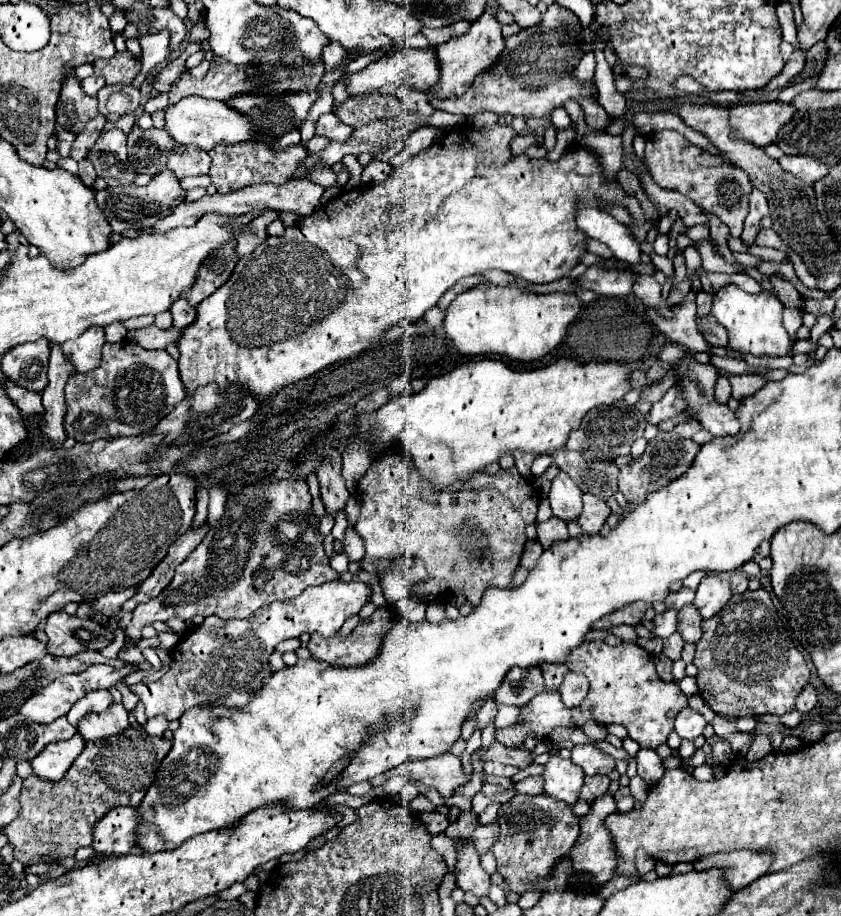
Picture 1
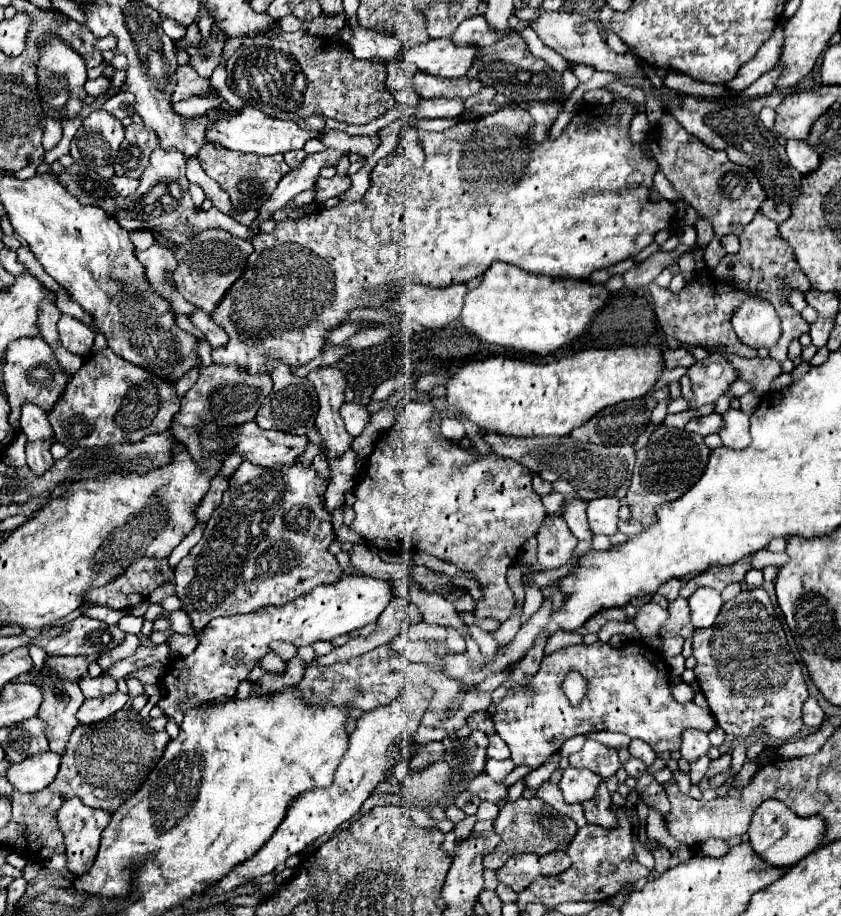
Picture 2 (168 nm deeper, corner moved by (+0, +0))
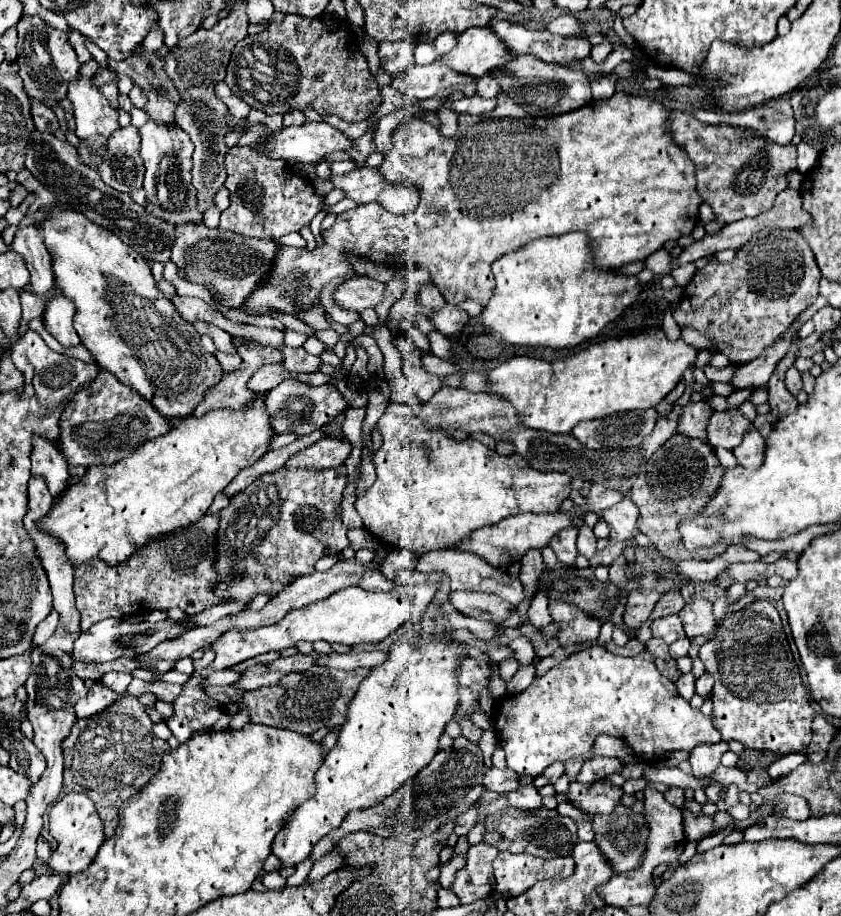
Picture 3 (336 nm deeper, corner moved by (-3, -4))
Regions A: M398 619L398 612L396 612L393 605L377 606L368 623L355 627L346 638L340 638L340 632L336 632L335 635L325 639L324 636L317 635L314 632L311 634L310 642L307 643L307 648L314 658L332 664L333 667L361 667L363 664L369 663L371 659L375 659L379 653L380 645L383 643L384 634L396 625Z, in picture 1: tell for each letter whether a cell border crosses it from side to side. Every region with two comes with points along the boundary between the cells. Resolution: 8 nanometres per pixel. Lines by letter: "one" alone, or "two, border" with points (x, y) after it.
A: one

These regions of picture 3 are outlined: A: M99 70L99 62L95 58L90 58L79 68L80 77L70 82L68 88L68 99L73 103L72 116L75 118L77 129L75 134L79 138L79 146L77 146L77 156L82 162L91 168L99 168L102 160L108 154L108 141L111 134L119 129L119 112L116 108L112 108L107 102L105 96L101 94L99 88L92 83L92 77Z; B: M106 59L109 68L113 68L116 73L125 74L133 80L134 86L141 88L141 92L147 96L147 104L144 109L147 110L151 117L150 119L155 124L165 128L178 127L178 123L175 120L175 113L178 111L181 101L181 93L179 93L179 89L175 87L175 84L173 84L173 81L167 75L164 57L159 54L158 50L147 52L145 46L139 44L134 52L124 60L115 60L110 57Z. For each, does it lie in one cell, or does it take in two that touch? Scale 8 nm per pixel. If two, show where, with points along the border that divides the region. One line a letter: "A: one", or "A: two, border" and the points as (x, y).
A: one
B: one

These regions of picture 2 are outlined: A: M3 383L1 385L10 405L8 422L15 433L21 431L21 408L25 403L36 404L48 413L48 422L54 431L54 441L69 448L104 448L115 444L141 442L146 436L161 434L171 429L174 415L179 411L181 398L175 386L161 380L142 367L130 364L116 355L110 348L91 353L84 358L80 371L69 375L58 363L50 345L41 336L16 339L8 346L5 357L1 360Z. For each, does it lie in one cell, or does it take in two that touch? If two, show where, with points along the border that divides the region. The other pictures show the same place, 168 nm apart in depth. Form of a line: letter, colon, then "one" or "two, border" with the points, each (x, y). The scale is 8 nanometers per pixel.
A: two, border (73, 375), (66, 384), (63, 393), (48, 413)

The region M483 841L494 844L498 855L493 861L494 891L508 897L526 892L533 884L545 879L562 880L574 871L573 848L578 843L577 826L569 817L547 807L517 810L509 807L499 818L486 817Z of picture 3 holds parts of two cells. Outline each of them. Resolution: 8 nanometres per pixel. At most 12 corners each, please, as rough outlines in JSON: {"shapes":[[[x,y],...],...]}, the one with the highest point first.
{"shapes":[[[547,807],[486,817],[483,841],[538,858],[572,855],[577,826]],[[498,851],[494,891],[508,897],[545,879],[562,880],[574,858]]]}

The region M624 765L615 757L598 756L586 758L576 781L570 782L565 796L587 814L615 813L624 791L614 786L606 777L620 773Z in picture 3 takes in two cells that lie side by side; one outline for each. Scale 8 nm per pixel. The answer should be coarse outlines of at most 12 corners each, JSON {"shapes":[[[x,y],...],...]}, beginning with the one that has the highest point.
{"shapes":[[[589,756],[575,777],[591,783],[620,773],[618,758]],[[609,780],[570,782],[565,796],[587,814],[615,813],[624,791]]]}

